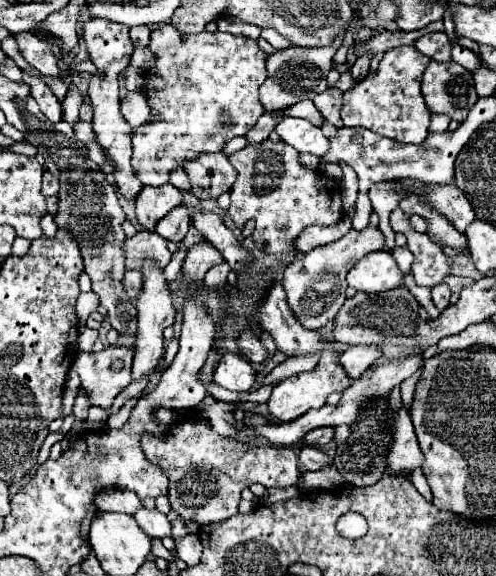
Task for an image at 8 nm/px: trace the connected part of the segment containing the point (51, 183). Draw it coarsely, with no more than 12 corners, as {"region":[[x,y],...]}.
{"region":[[44,172],[44,196],[58,194],[58,180],[50,172]]}

